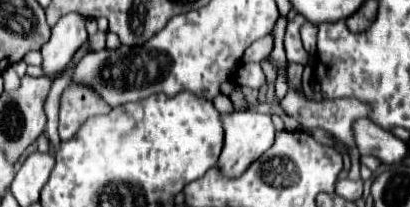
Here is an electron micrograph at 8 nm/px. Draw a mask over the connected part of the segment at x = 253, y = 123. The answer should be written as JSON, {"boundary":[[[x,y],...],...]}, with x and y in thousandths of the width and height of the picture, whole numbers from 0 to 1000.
{"boundary":[[[620,522],[541,551],[541,589],[546,589],[551,667],[546,667],[546,715],[541,715],[532,802],[541,812],[541,831],[551,831],[551,850],[585,850],[605,812],[610,783],[620,783],[629,754],[639,754],[668,696],[673,618],[654,551],[634,551]]]}

